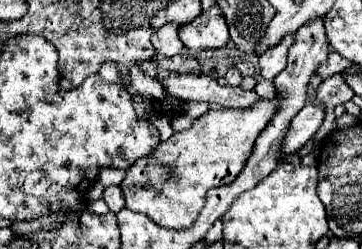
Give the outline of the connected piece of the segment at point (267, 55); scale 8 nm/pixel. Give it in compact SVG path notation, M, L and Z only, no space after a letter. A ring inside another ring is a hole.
M289 34L289 36L285 36L285 40L281 40L281 44L269 48L267 52L263 52L263 54L259 56L261 76L263 76L265 80L273 80L273 78L285 68L287 52L289 52L289 48L293 46L293 40L295 40L295 34Z

